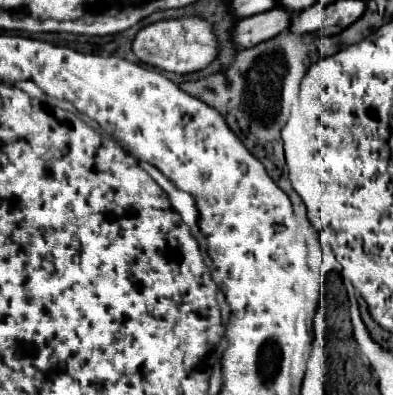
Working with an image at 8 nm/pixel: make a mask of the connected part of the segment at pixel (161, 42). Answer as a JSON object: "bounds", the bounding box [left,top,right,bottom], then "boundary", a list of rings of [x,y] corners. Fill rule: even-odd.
{"bounds":[133,16,219,74],"boundary":[[[185,16],[185,18],[169,18],[159,20],[141,28],[133,40],[135,56],[153,68],[175,72],[175,74],[191,74],[205,70],[219,54],[219,42],[215,36],[215,28],[209,20],[199,16]]]}

